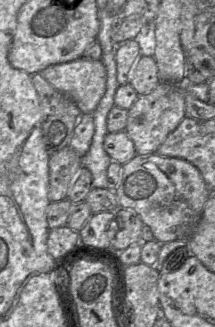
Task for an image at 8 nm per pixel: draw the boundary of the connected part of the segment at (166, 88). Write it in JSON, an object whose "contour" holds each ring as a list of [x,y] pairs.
{"contour":[[[160,82],[149,94],[138,95],[137,100],[128,109],[125,132],[134,143],[136,155],[150,155],[156,153],[160,145],[166,140],[186,116],[185,92],[183,85]]]}

